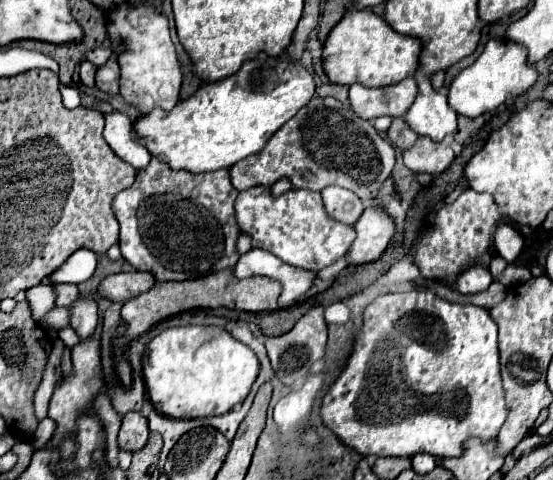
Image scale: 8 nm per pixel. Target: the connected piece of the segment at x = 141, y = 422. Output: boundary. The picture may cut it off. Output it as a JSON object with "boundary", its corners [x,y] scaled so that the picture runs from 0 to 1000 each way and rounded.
{"boundary":[[[251,858],[226,863],[222,879],[219,879],[219,896],[215,896],[215,933],[248,942],[259,933],[266,913],[269,913],[266,871]]]}

